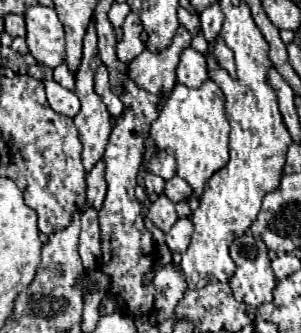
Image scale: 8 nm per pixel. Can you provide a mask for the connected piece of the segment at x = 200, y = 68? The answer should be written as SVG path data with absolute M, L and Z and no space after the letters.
M186 48L180 56L176 76L180 84L188 88L200 88L208 80L208 68L204 56L194 48Z

